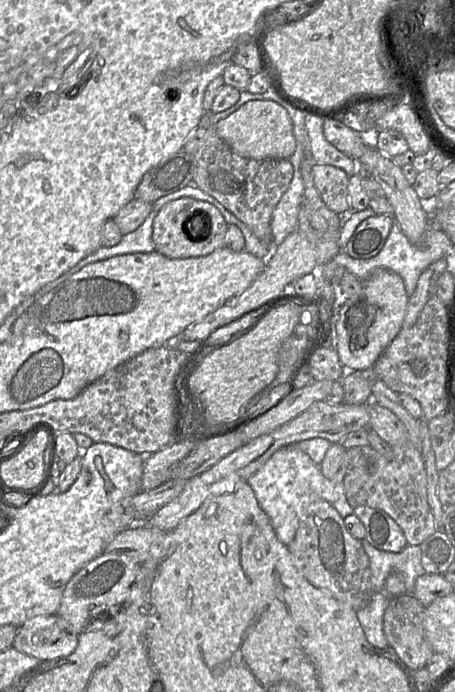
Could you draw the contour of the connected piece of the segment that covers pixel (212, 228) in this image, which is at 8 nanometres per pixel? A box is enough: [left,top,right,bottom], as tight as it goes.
[153,197,228,259]

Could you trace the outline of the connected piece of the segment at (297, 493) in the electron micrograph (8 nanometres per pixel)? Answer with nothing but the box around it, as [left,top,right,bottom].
[247,438,354,545]

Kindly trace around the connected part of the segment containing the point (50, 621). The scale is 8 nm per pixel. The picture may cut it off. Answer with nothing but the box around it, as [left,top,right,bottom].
[13,616,78,661]

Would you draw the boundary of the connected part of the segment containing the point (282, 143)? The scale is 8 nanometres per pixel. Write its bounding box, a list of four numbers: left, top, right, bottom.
[215,100,296,159]

